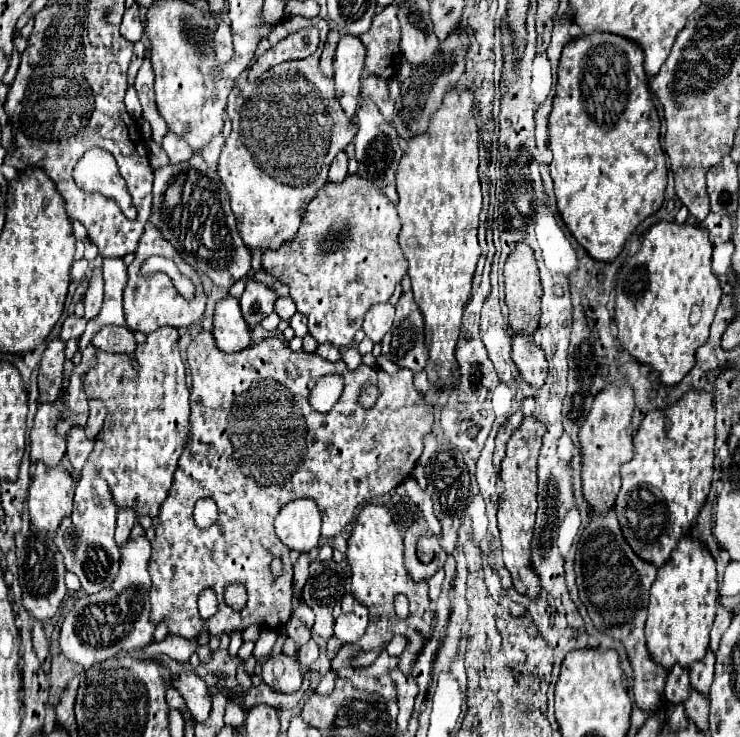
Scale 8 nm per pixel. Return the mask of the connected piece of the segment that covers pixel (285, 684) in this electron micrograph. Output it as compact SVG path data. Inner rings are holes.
M285 654L267 658L261 668L261 678L267 686L271 686L275 692L281 694L293 694L295 690L299 690L303 680L295 660Z

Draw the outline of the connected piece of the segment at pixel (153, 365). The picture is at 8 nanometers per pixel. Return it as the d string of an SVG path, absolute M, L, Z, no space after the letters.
M163 326L147 336L145 344L137 344L135 358L139 362L139 372L129 364L127 354L111 354L101 348L95 348L95 366L83 374L83 388L87 400L101 400L107 410L103 430L95 440L95 448L89 454L89 464L97 466L99 476L109 484L117 510L133 510L139 522L139 516L155 518L161 510L161 504L169 496L173 474L177 470L177 460L185 448L185 442L191 432L189 422L189 388L185 382L185 366L179 356L179 334L171 326Z

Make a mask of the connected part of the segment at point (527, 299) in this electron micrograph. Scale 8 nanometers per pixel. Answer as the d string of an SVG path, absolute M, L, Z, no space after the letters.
M517 244L515 250L509 254L505 270L505 294L507 294L507 308L509 308L509 328L513 332L513 336L531 336L537 326L539 326L539 318L541 318L541 280L539 280L539 270L535 264L535 256L533 250L527 244Z

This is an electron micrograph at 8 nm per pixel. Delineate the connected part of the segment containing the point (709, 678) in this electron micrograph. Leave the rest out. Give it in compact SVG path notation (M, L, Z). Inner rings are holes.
M709 650L705 654L703 660L697 660L689 666L689 674L691 674L691 686L697 690L697 692L703 692L707 694L709 692L709 686L713 682L713 666L715 666L715 654Z

